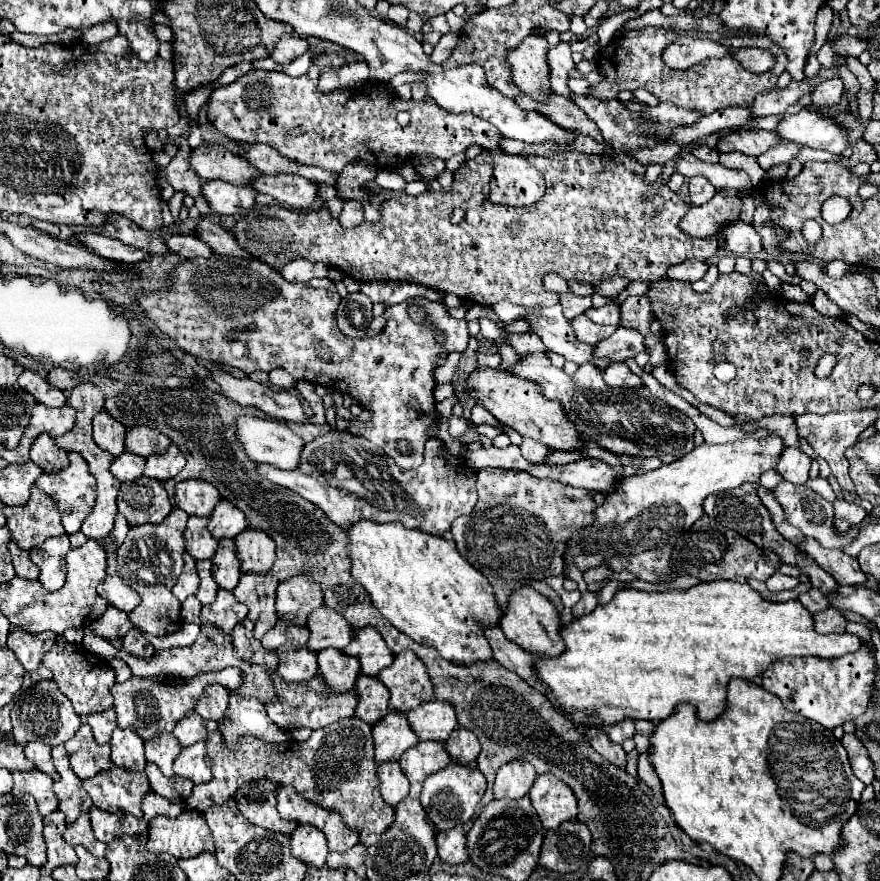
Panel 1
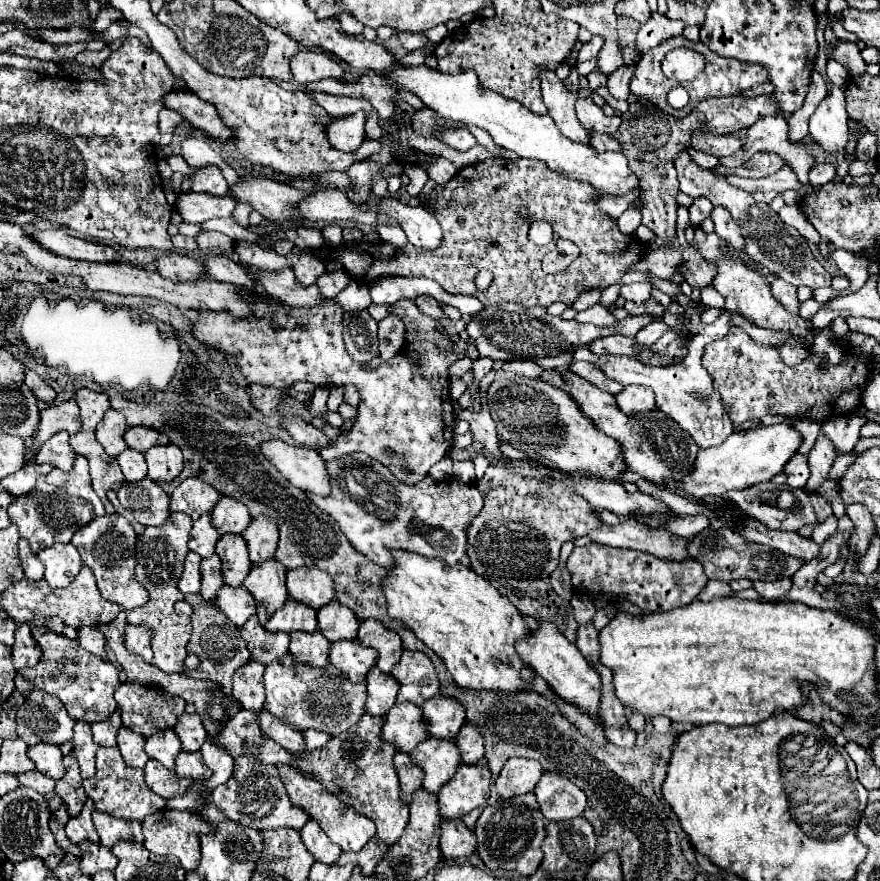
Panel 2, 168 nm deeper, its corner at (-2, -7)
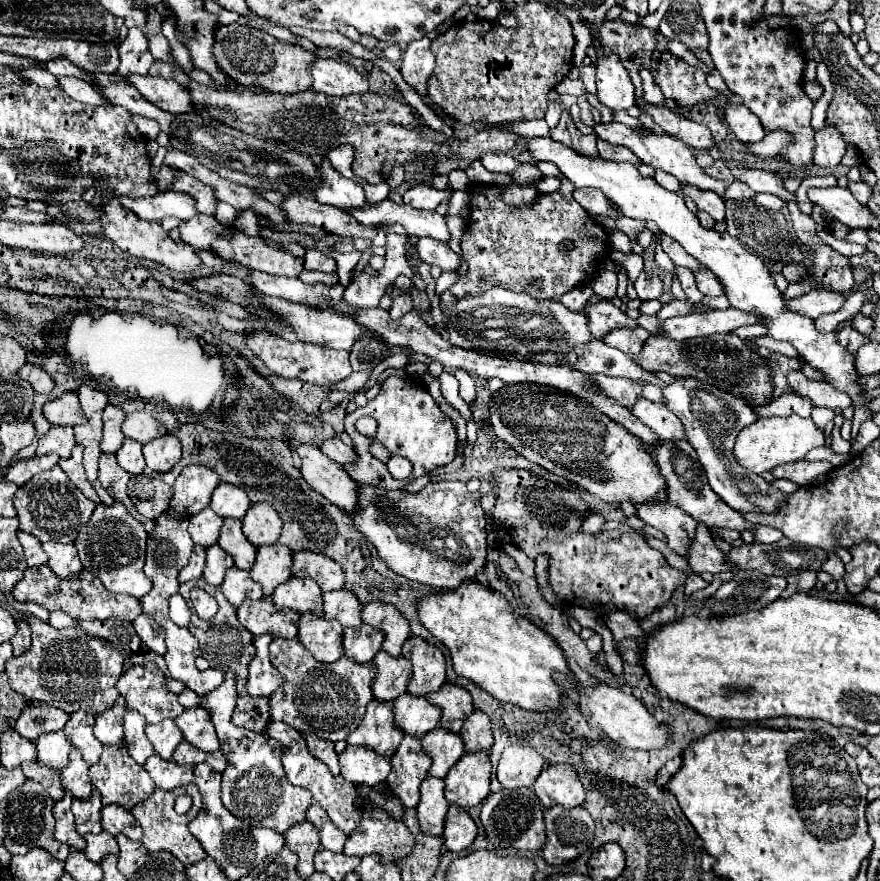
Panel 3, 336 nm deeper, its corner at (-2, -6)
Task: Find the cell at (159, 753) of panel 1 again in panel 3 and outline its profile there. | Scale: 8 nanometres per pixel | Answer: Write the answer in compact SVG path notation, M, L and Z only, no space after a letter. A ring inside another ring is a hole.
M164 720L160 724L148 724L146 736L162 760L170 760L174 748L182 742L182 734L176 728L174 720Z

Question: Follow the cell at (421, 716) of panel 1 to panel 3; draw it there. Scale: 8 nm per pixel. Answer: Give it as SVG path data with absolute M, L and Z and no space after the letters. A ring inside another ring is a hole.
M444 682L438 692L428 696L428 700L432 700L432 704L442 710L440 726L444 730L448 728L450 732L460 732L464 720L474 712L470 694L462 686L450 682Z

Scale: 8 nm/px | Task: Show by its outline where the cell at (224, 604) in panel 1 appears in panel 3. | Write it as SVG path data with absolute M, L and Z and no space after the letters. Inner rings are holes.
M230 568L226 572L224 584L222 584L222 594L228 598L228 602L234 608L240 608L246 598L250 598L250 600L260 600L262 598L260 586L250 580L248 572L240 572L238 568Z

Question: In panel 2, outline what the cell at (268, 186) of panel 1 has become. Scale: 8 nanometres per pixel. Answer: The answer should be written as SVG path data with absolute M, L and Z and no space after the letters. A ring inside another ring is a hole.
M336 189L312 193L300 203L300 211L308 221L352 221L356 225L374 225L380 221L380 213L368 205L350 203L348 197Z

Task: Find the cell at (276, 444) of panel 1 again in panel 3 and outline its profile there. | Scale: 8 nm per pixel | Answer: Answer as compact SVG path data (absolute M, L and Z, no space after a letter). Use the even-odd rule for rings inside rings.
M300 444L300 460L300 474L314 492L342 510L352 510L356 506L358 484L348 478L340 464L332 462L312 444Z

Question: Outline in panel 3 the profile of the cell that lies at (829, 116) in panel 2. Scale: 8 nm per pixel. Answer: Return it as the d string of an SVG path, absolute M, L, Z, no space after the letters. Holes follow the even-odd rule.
M826 124L822 130L814 130L814 142L814 164L822 168L834 168L840 164L846 152L846 142L834 124Z

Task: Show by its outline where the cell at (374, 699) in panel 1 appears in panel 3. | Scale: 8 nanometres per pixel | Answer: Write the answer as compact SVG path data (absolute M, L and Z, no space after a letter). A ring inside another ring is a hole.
M380 650L372 662L378 670L372 682L372 694L376 700L392 702L396 696L406 692L408 680L412 676L412 666L408 664L408 660L404 660L402 656L392 658L388 656L388 652Z

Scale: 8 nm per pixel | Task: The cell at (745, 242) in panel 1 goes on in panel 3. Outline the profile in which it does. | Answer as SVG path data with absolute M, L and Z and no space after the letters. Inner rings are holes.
M682 184L682 188L684 188L684 196L692 198L700 210L708 212L716 222L724 222L724 202L722 202L722 198L718 194L700 192L698 188L688 188L684 184Z

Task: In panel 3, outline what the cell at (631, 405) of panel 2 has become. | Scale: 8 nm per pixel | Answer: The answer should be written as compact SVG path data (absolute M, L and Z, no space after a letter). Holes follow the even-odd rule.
M638 398L632 408L628 408L642 424L646 424L652 432L656 432L662 440L684 440L684 428L680 428L680 420L672 416L660 402L650 402L646 398Z

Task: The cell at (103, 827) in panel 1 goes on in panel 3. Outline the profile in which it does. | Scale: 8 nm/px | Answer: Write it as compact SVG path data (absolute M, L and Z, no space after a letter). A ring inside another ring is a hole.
M116 804L102 808L102 828L112 836L124 834L130 840L142 840L142 828L138 820L130 812L124 812L124 808L116 808Z

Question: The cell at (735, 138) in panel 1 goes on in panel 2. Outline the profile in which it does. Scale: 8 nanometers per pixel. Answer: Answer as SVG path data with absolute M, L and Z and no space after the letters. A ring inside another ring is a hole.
M696 131L692 133L690 147L716 157L726 157L740 149L740 139L736 139L734 135L712 135L712 133Z

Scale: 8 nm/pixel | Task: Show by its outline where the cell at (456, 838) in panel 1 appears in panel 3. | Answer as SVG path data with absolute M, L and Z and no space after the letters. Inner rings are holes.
M450 806L444 824L444 846L448 852L466 850L476 838L476 824L462 808Z

